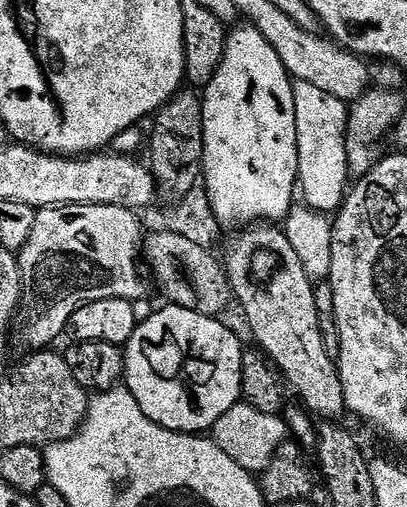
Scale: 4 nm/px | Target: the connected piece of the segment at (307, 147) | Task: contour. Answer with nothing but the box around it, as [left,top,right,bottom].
[293,81,347,214]

